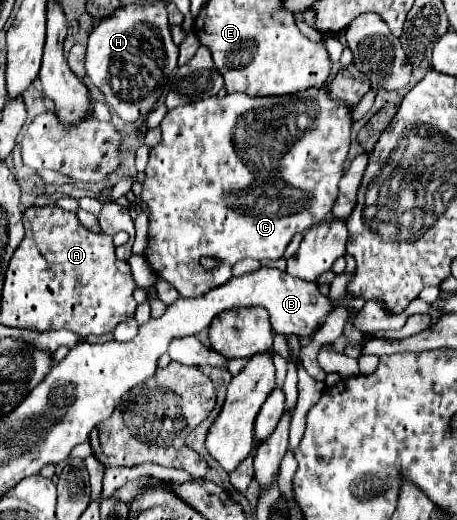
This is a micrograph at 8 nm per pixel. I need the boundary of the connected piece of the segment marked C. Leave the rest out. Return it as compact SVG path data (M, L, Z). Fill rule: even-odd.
M325 87L309 89L305 93L295 93L293 97L249 97L243 93L227 95L223 99L207 97L203 101L167 111L167 115L161 121L161 141L149 153L149 163L145 169L145 181L141 191L141 201L145 203L149 213L149 245L145 249L145 259L149 261L157 277L171 283L181 293L181 297L199 297L215 287L225 285L233 277L231 275L233 265L245 257L257 261L281 259L293 235L303 233L313 225L321 223L331 211L337 199L337 185L343 175L343 163L349 151L349 133L351 133L351 109L341 105L341 101L333 101L329 93L325 93ZM201 257L211 257L217 261L217 265L213 269L207 269L201 265Z

